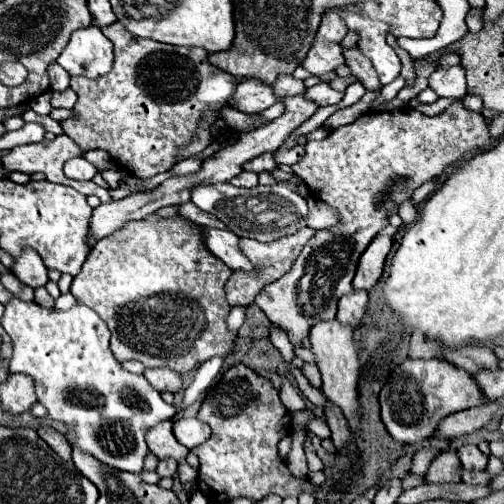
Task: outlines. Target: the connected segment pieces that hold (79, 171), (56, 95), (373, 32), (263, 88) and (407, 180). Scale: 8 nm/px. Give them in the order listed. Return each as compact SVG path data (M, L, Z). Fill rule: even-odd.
M73 158L65 162L65 176L73 180L91 180L97 174L97 168L89 164L85 158Z
M68 88L65 92L53 92L51 94L51 105L53 108L73 109L77 101L75 92Z
M341 8L339 12L349 30L357 30L361 34L359 48L367 58L371 58L381 84L393 82L401 72L401 60L397 52L385 42L389 26L385 22L369 20L361 12L349 12L347 8Z
M247 78L239 82L233 98L229 100L229 106L247 114L255 114L255 112L267 110L275 102L277 102L277 96L271 86L267 86L265 82L255 82L253 78Z
M461 102L451 104L439 116L425 116L413 108L403 108L403 110L393 110L393 112L367 112L353 124L331 130L329 136L321 142L309 140L305 144L307 154L303 156L303 160L291 166L293 174L305 180L309 192L315 198L323 200L325 204L337 210L339 222L333 228L317 230L315 236L301 250L301 254L295 258L293 268L279 280L265 286L257 294L255 304L267 314L267 318L273 324L285 330L291 340L301 342L309 334L309 328L315 322L335 318L339 298L353 290L351 282L353 282L361 254L365 252L369 242L379 234L379 230L389 224L389 216L397 212L399 204L407 200L415 192L415 188L419 188L427 180L443 174L449 166L477 152L489 150L491 144L493 142L491 142L485 118L477 112L465 110Z

